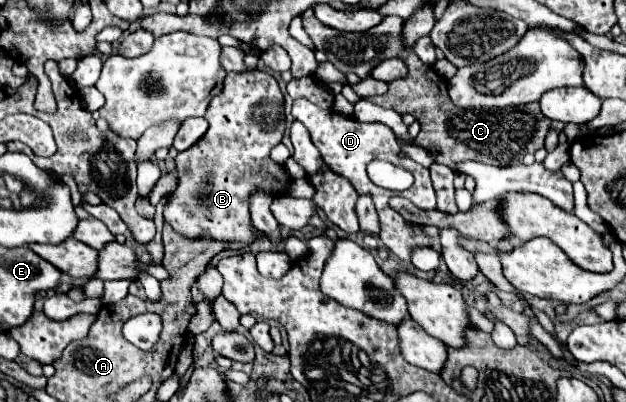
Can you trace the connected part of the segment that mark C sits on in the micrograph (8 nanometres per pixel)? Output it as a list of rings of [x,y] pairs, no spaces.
[[[412,49],[406,51],[404,61],[410,67],[408,77],[390,81],[384,95],[364,99],[382,107],[390,107],[402,115],[414,115],[422,127],[418,145],[426,147],[434,155],[434,161],[444,163],[450,169],[456,169],[456,165],[462,161],[480,161],[506,167],[520,161],[526,153],[536,153],[540,147],[544,147],[544,137],[552,129],[552,121],[542,115],[536,101],[522,107],[504,107],[502,111],[454,107],[446,91],[446,79],[434,67],[424,65]]]

